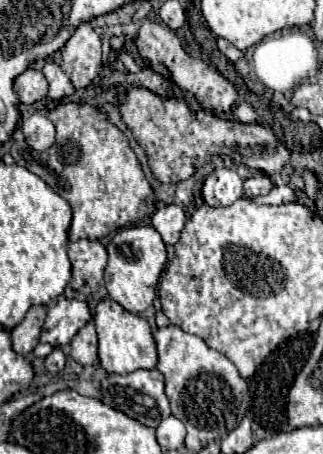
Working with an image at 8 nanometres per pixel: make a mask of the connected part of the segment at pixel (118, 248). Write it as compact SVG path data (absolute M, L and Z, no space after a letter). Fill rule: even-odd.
M152 226L122 228L106 244L106 250L108 250L108 266L104 270L104 280L110 298L116 300L128 312L142 314L152 304L160 274L166 266L166 246L160 234Z

